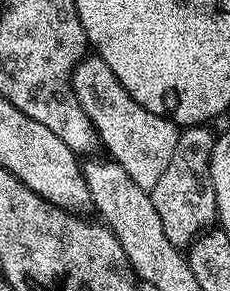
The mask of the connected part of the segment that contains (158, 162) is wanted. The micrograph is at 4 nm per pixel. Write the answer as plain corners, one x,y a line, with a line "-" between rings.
97,57
80,60
70,77
70,86
90,124
97,129
104,151
106,147
105,154
119,163
124,173
128,173
128,177
140,185
140,189
151,191
156,181
160,181
164,169
168,169
168,161
172,161
172,152
176,149
180,134
178,124
156,113
148,113
148,109
140,106
124,89
124,85
116,81
116,73
112,73
112,69
108,69
108,65

